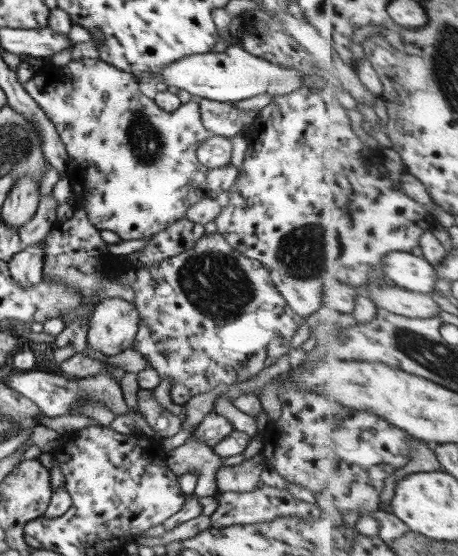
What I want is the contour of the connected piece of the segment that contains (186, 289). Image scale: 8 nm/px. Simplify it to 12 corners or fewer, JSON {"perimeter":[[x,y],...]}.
{"perimeter":[[222,233],[135,271],[130,348],[184,406],[313,328]]}

